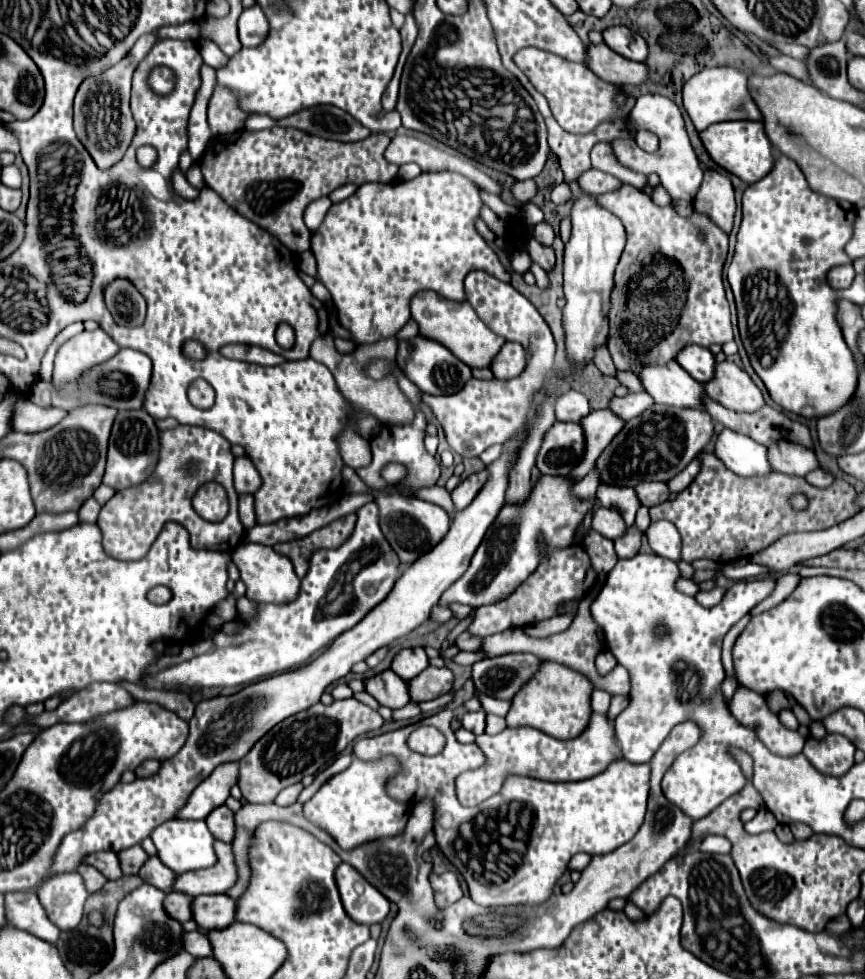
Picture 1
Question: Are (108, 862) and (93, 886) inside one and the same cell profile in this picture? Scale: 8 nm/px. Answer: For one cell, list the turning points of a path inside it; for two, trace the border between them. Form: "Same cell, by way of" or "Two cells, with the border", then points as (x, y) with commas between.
Two cells, with the border (85, 864), (97, 867), (98, 871), (101, 871), (106, 876), (106, 879), (109, 880)

